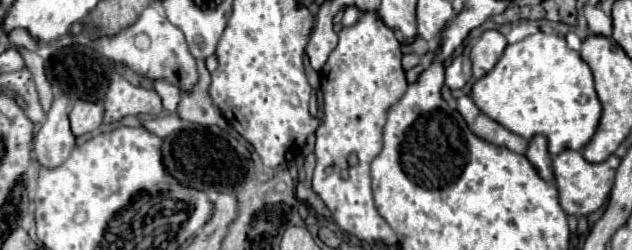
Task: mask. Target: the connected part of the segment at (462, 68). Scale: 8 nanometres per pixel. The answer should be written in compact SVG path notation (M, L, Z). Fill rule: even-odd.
M456 56L444 70L444 82L450 90L458 90L472 78L471 61L468 56Z

